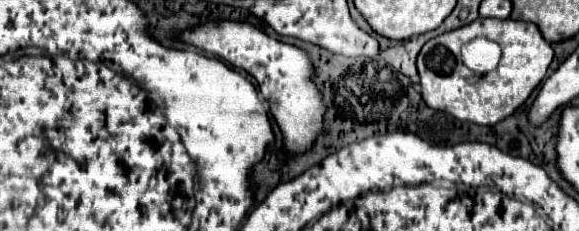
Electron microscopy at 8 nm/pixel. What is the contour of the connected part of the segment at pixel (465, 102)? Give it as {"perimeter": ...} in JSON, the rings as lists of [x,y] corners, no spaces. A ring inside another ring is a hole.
{"perimeter":[[[482,19],[464,25],[460,29],[442,33],[430,39],[418,55],[418,73],[422,85],[422,99],[436,111],[450,113],[460,121],[470,121],[476,125],[496,125],[508,115],[512,115],[530,93],[546,77],[548,65],[552,63],[554,51],[550,43],[542,37],[540,29],[534,23],[512,21],[512,19]],[[488,37],[500,41],[502,61],[496,71],[486,73],[476,83],[470,83],[470,75],[460,61],[460,47],[468,39]]]}

